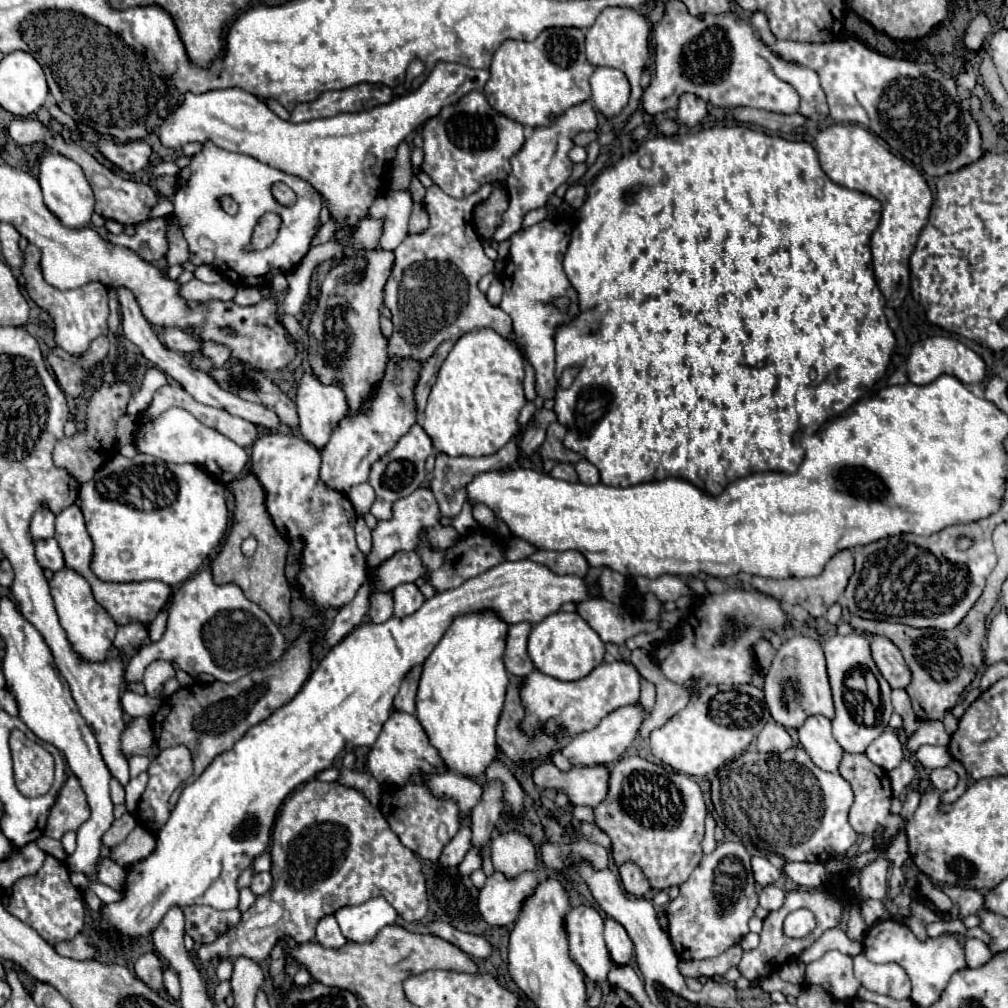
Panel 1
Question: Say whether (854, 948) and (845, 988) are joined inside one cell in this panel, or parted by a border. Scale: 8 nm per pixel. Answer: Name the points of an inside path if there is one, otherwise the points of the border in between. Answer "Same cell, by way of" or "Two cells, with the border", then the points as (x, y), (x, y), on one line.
Two cells, with the border (806, 965), (809, 965), (811, 962), (817, 961), (819, 958), (822, 958), (828, 951), (833, 950), (840, 951), (840, 953), (851, 955), (853, 958)

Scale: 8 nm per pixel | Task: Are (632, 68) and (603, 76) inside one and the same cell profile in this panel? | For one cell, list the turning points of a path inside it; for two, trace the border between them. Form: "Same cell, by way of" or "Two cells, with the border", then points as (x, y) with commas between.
Two cells, with the border (595, 68), (604, 66), (619, 69), (626, 75), (631, 87), (631, 100), (629, 100), (629, 103), (620, 115), (604, 119)

